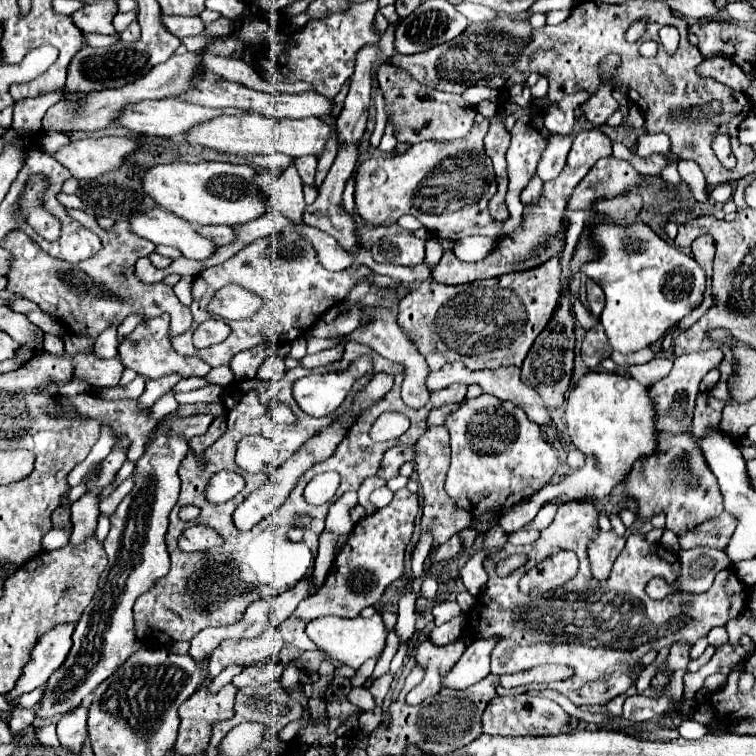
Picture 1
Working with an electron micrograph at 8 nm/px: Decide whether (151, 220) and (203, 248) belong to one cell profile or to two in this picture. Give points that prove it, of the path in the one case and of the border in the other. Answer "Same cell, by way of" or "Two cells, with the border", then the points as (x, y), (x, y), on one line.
Same cell, by way of (174, 237)

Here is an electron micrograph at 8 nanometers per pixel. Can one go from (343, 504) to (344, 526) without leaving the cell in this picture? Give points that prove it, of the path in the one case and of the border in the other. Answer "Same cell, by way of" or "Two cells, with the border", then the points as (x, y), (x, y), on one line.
Same cell, by way of (339, 515)

